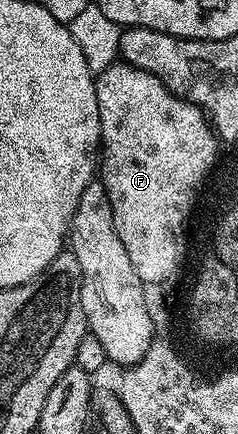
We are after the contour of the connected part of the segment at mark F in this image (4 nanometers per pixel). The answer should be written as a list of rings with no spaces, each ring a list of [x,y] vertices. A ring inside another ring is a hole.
[[[108,63],[96,78],[95,92],[103,134],[97,175],[109,193],[117,237],[121,237],[121,245],[125,245],[125,253],[129,253],[129,261],[133,261],[133,269],[139,275],[150,280],[163,279],[178,263],[179,224],[186,214],[191,190],[196,180],[206,177],[208,163],[220,158],[220,140],[199,106],[173,94],[153,73],[145,73],[128,63]]]

